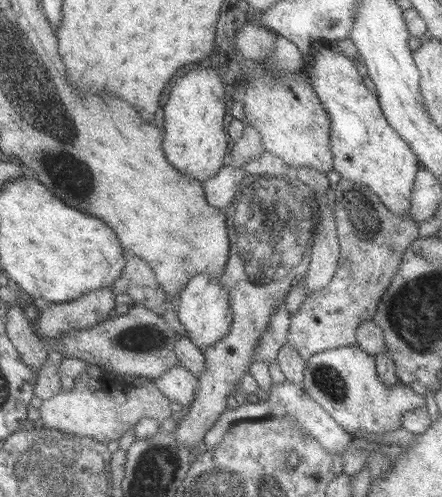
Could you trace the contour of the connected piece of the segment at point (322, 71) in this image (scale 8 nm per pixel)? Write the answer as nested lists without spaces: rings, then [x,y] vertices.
[[[329,45],[329,47],[322,47],[319,51],[313,51],[313,61],[311,61],[307,73],[308,82],[315,88],[315,92],[319,96],[319,100],[322,102],[324,109],[328,112],[330,117],[330,149],[333,155],[333,169],[338,171],[340,175],[348,180],[353,181],[354,183],[361,183],[366,187],[369,187],[376,195],[380,198],[380,201],[395,215],[406,215],[411,217],[411,197],[413,194],[413,185],[415,182],[416,172],[420,168],[420,163],[417,160],[417,155],[412,151],[412,148],[406,143],[404,140],[400,138],[400,135],[396,133],[396,130],[392,129],[386,118],[384,118],[384,114],[382,113],[382,108],[379,104],[379,99],[377,96],[370,92],[366,85],[364,84],[358,69],[356,67],[356,63],[354,60],[349,59],[344,56],[340,51],[336,49],[334,45]]]

